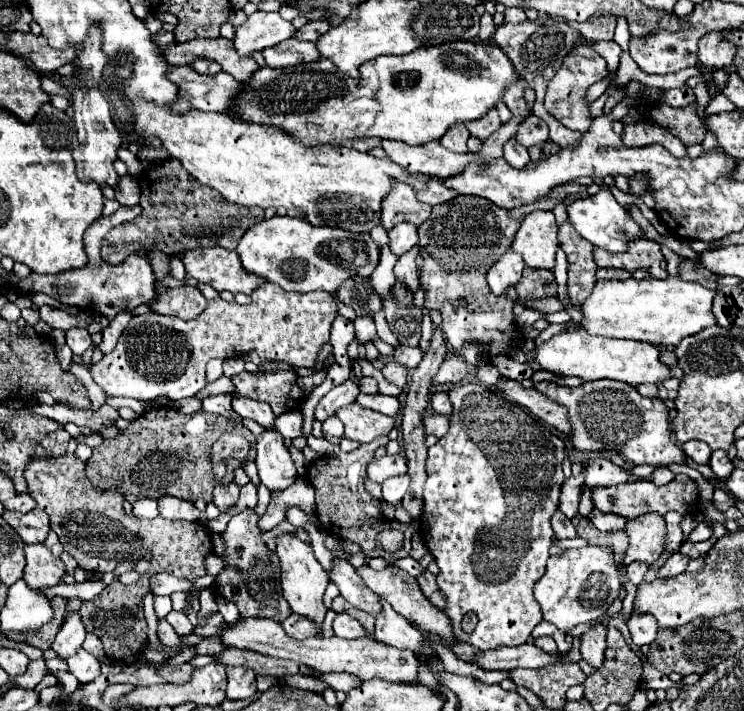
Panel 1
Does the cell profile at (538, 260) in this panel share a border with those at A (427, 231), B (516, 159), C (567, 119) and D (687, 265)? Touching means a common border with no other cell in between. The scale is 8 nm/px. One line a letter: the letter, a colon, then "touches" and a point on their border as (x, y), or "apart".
A: touches (522, 220)
B: apart
C: apart
D: apart

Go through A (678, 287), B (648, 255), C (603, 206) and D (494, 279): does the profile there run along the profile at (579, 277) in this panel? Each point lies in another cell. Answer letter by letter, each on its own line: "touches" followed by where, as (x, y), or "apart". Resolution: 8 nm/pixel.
A: touches (588, 294)
B: touches (593, 258)
C: touches (580, 234)
D: apart

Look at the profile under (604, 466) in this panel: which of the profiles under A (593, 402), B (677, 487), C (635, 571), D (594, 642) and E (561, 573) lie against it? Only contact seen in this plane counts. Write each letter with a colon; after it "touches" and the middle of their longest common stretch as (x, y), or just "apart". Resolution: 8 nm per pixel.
A: touches (598, 454)
B: touches (613, 485)
C: apart
D: apart
E: apart

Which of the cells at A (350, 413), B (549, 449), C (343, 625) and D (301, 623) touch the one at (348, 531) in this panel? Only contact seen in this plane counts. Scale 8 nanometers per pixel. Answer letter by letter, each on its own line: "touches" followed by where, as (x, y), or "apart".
A: touches (373, 439)
B: touches (418, 524)
C: apart
D: apart

